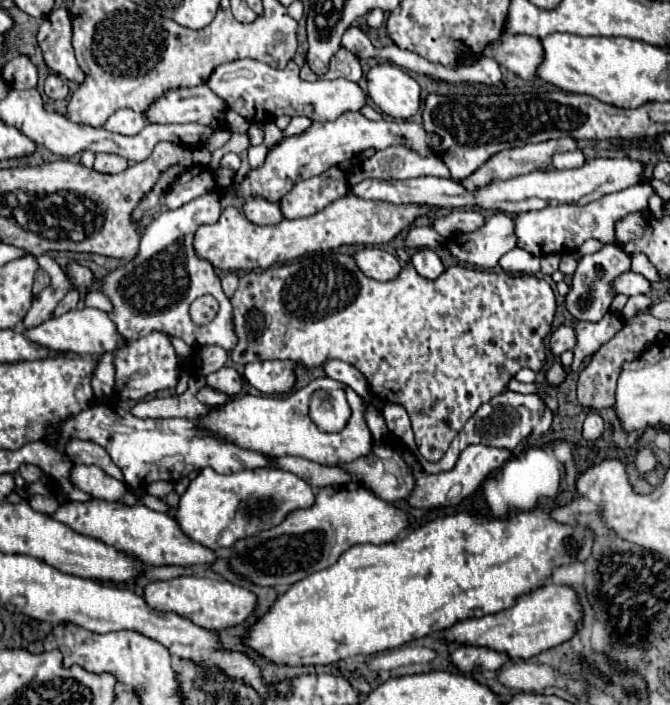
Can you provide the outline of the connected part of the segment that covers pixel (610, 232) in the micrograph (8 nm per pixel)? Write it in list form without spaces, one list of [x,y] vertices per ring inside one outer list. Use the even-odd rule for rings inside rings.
[[[640,182],[636,186],[630,186],[626,190],[608,194],[606,198],[594,200],[586,206],[548,206],[542,210],[532,210],[516,216],[516,234],[518,234],[518,246],[534,256],[544,254],[574,254],[586,240],[594,238],[602,244],[614,244],[616,242],[616,222],[622,220],[628,214],[634,212],[648,212],[648,200],[654,194],[654,188],[650,182]]]

